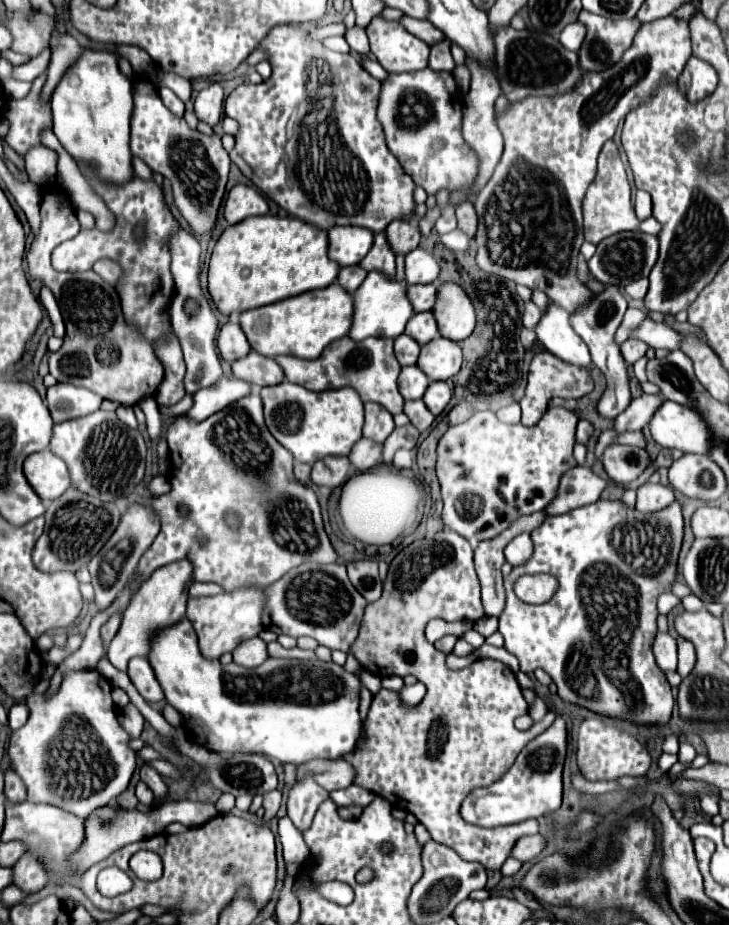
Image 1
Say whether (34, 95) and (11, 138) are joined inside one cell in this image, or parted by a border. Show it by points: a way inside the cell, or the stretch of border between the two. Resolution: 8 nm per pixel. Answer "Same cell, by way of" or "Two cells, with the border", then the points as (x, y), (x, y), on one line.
Same cell, by way of (16, 130)

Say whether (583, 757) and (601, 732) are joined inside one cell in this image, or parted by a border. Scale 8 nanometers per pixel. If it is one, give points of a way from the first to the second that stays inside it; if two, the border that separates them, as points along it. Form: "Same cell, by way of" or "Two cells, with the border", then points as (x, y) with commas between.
Same cell, by way of (591, 748)

